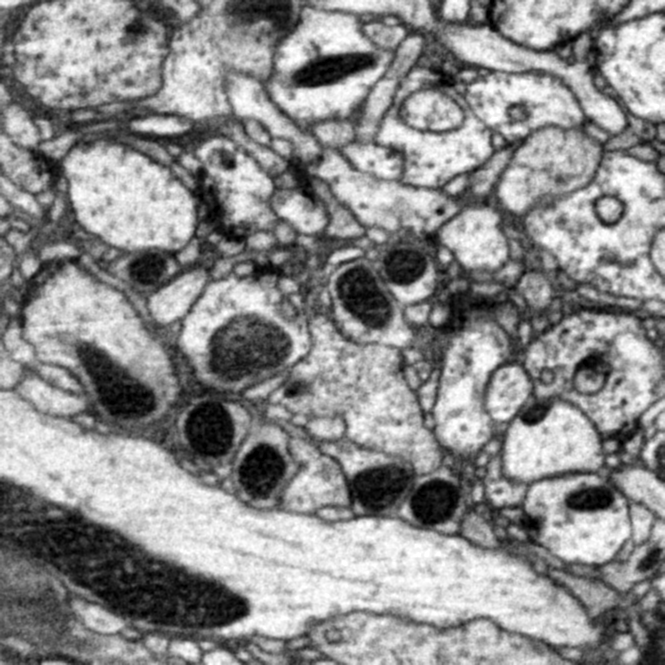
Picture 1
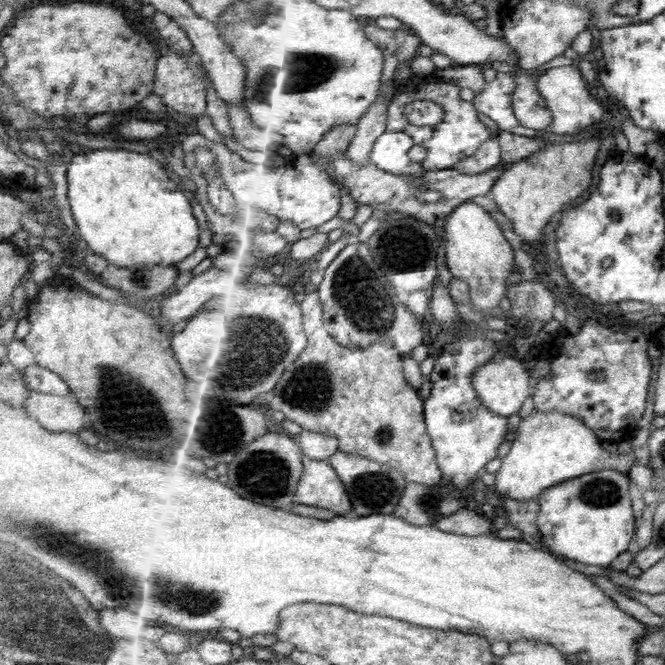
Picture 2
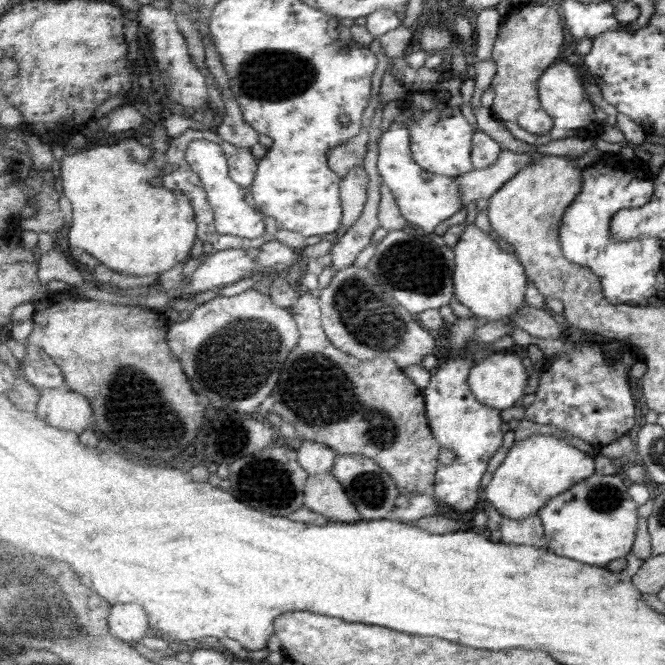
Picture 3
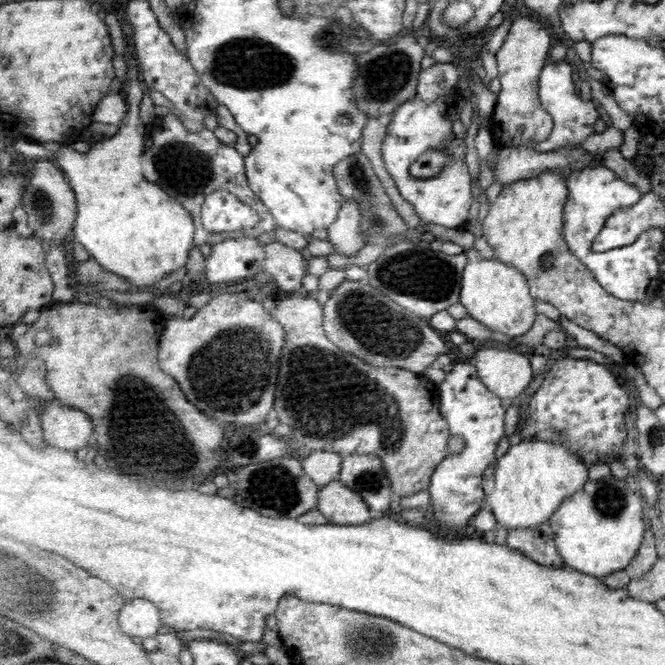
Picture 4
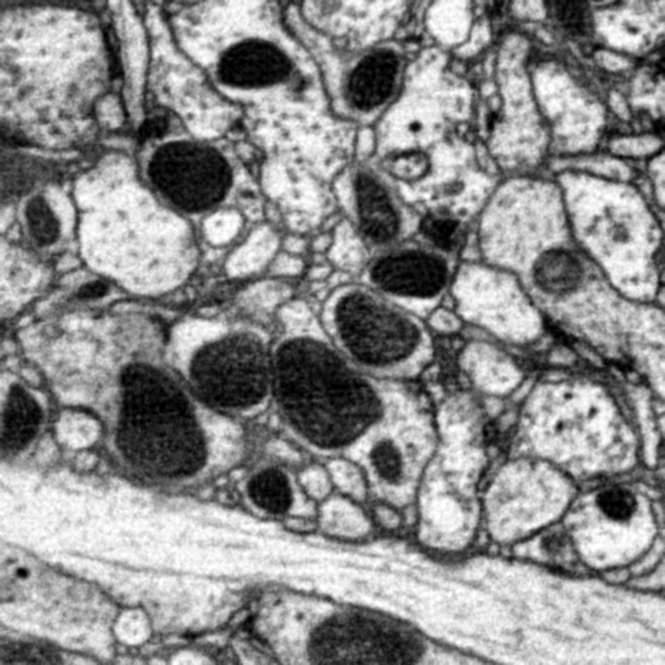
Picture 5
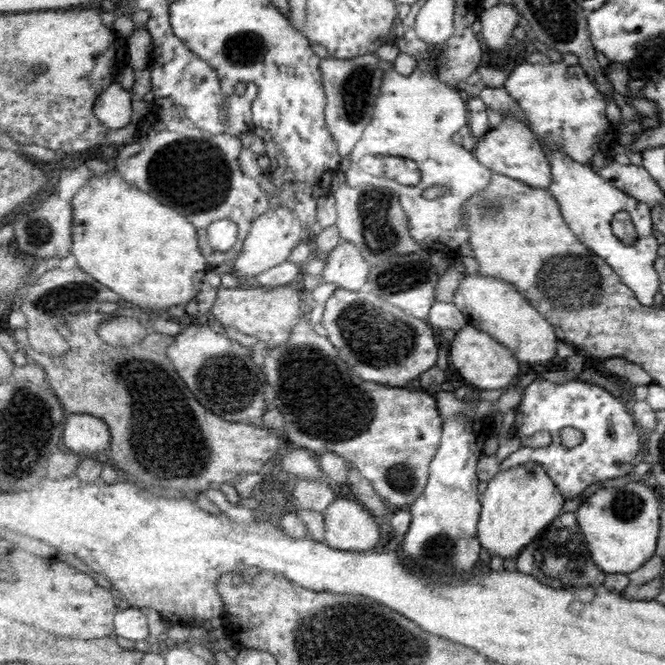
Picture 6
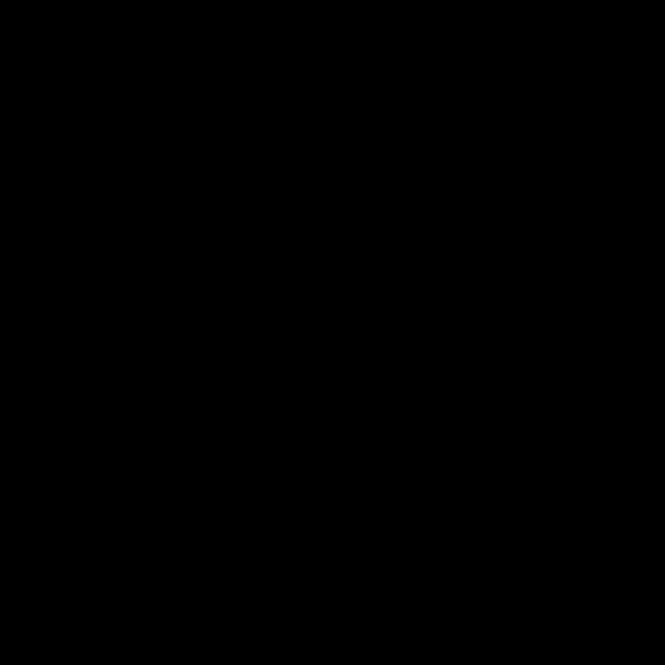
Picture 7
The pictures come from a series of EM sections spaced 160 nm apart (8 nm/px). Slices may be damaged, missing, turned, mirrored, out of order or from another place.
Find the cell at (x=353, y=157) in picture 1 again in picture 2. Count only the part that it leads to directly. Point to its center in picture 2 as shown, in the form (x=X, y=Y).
(x=390, y=153)

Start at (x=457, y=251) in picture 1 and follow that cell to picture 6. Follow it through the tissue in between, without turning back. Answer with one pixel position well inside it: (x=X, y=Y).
(x=494, y=306)

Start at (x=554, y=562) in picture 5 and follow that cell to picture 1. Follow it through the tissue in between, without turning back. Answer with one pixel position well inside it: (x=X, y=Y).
(x=502, y=492)

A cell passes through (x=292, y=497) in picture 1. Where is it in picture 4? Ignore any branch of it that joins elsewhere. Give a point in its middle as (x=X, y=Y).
(x=342, y=506)

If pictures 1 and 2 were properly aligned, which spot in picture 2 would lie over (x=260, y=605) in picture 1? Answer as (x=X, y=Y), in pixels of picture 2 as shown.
(x=255, y=596)

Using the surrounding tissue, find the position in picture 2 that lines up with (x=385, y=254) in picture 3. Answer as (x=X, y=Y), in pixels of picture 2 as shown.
(x=381, y=236)

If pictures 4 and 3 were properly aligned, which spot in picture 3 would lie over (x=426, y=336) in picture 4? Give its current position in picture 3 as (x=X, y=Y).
(x=417, y=336)

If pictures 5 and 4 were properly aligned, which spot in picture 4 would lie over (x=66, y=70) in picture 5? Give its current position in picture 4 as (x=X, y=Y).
(x=66, y=65)

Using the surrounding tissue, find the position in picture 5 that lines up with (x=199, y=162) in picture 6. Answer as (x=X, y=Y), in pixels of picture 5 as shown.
(x=195, y=162)

